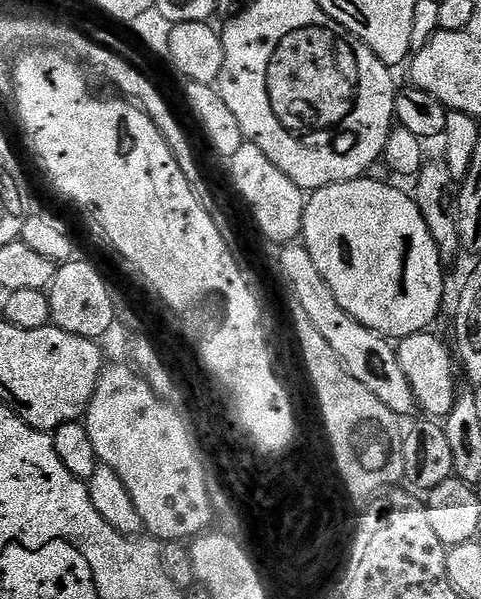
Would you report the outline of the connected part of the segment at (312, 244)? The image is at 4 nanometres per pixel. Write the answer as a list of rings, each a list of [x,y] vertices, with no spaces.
[[[366,175],[355,181],[340,181],[316,190],[305,203],[301,237],[305,250],[309,252],[312,261],[315,262],[315,267],[319,267],[319,275],[323,275],[323,279],[327,279],[327,287],[331,287],[331,295],[335,295],[335,299],[339,299],[339,307],[343,307],[343,311],[347,311],[347,315],[351,315],[359,323],[363,323],[363,327],[380,333],[383,337],[400,339],[407,335],[426,332],[432,326],[429,324],[440,315],[441,304],[445,301],[446,270],[441,263],[439,247],[436,246],[435,239],[432,238],[414,198],[408,192],[405,194],[403,190],[396,189],[393,185],[384,185],[383,182],[372,181],[371,178],[372,176]]]

